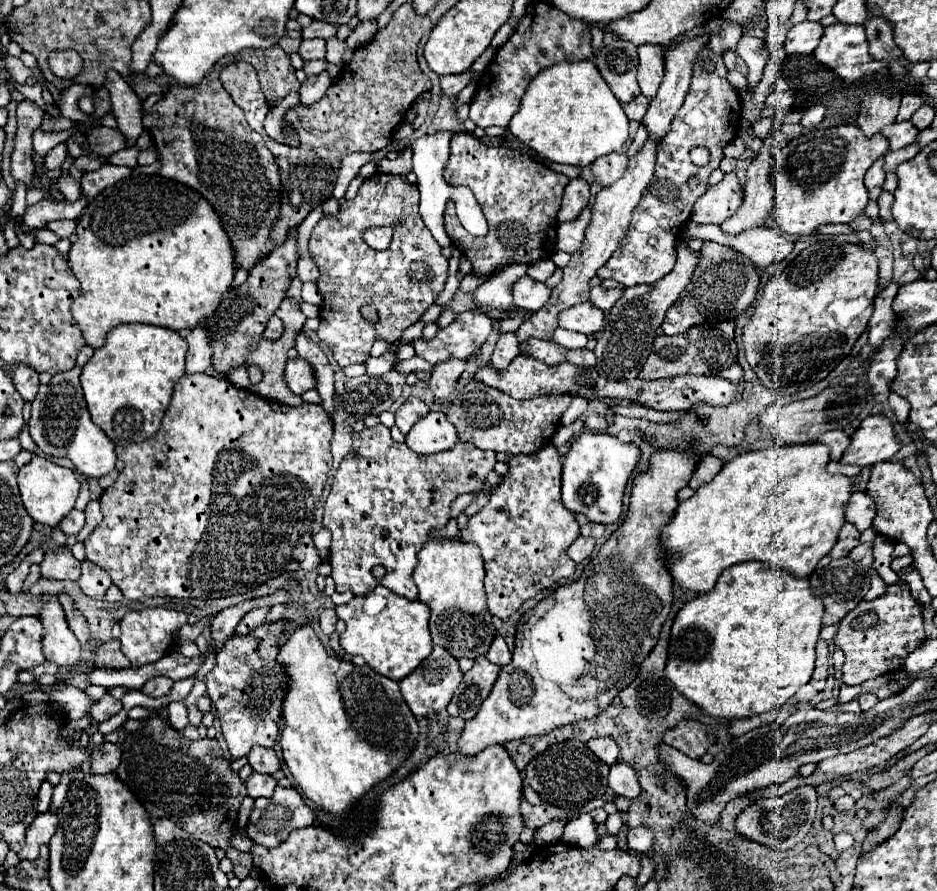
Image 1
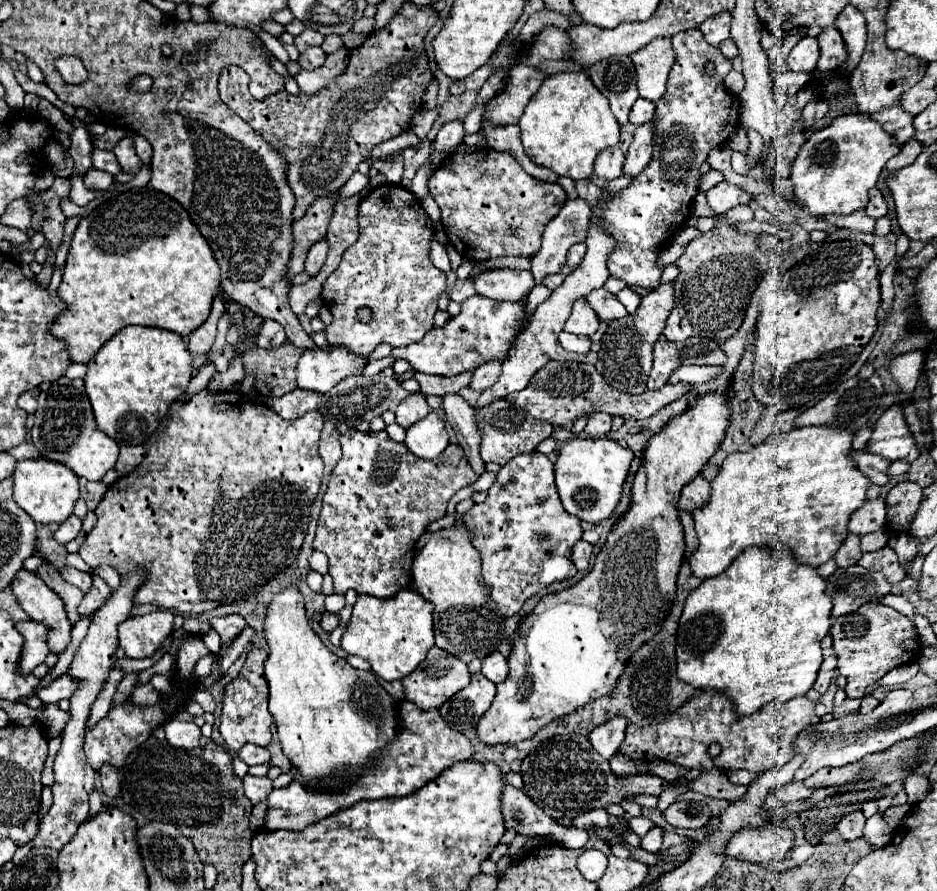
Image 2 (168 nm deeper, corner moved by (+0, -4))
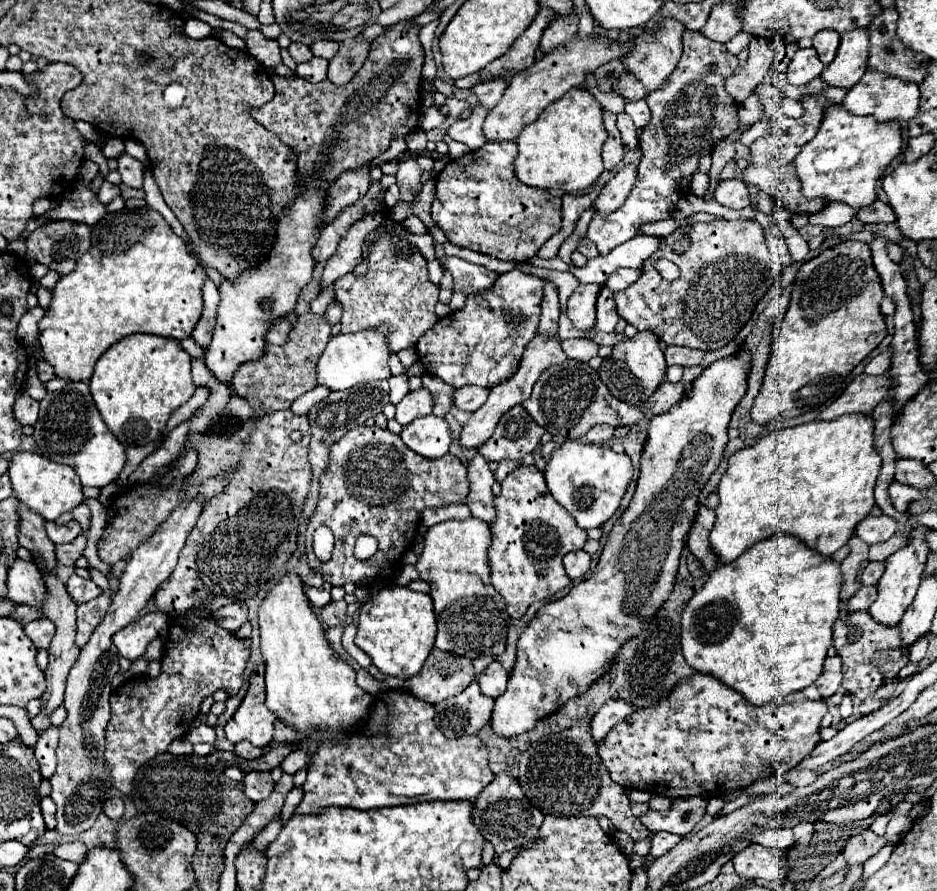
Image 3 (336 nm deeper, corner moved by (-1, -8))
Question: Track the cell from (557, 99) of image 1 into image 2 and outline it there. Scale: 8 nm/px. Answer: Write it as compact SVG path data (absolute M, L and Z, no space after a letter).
M558 72L548 76L530 98L518 126L524 152L532 162L574 180L590 178L596 156L604 148L620 144L620 124L610 110L610 102L596 90L586 72Z

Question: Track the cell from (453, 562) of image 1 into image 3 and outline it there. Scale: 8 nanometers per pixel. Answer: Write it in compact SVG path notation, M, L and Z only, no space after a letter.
M477 518L467 520L445 520L431 526L423 538L423 554L417 560L417 570L425 582L431 586L431 598L435 602L435 616L437 616L437 640L435 646L445 652L453 652L465 658L477 658L483 654L499 656L505 652L507 628L509 628L509 614L505 610L505 600L495 592L491 584L485 584L481 578L491 578L489 556L487 550L491 546L491 530L489 524Z

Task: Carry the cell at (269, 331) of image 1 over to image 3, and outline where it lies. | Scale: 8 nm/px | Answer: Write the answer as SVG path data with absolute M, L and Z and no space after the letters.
M281 318L281 320L273 326L273 330L267 334L267 342L269 342L269 344L283 346L283 344L287 342L287 336L289 336L291 328L293 328L293 324L291 324L287 318Z

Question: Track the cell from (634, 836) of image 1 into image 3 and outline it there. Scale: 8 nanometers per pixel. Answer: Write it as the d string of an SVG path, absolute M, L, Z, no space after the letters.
M657 832L657 834L653 834L653 846L651 846L649 856L651 856L653 860L657 860L657 858L663 856L665 852L669 852L677 842L681 842L681 836L669 834L669 832Z

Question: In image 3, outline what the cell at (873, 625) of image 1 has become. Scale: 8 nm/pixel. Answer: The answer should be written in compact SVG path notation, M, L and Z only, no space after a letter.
M849 612L841 616L835 626L833 626L833 646L837 648L837 654L843 660L843 688L857 696L859 700L865 700L877 692L877 688L883 684L881 674L875 670L871 664L871 654L877 650L887 650L887 648L899 648L901 638L897 638L899 626L889 628L881 626L879 622L873 622L867 612Z

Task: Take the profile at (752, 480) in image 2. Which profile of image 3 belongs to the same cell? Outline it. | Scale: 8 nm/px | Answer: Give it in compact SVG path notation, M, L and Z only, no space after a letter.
M849 414L849 416L829 420L829 422L819 420L819 422L807 422L807 424L801 424L801 426L793 426L793 428L783 428L783 430L777 430L777 432L771 432L771 434L763 436L757 444L753 444L749 448L743 448L739 452L735 452L729 458L727 472L719 480L719 488L717 488L719 506L715 510L717 520L715 520L715 528L711 532L711 544L713 544L715 554L721 558L721 564L733 562L737 556L741 556L745 552L745 548L749 548L751 544L755 544L755 542L759 542L759 540L775 534L775 532L789 532L789 534L801 538L809 548L813 548L813 550L817 550L825 556L831 556L835 550L839 550L843 544L847 544L847 540L855 534L855 526L869 514L869 510L875 504L873 490L875 490L875 482L877 482L879 470L881 470L881 456L879 456L879 452L875 450L875 444L873 444L873 428L875 428L875 422L873 422L871 416Z

